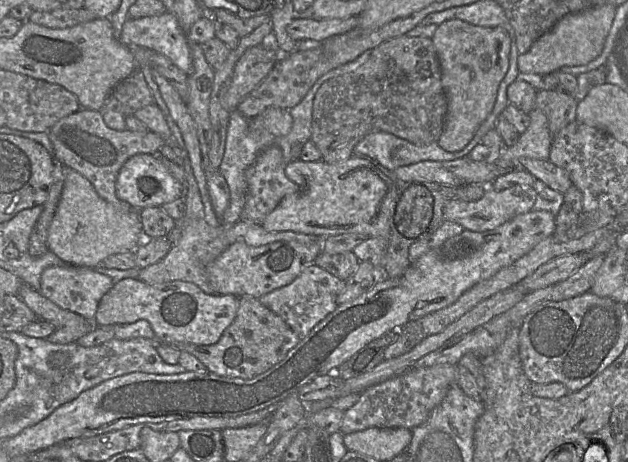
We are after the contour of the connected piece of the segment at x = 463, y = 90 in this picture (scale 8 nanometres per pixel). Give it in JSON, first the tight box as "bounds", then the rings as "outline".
{"bounds":[432,19,510,152],"outline":[[[449,19],[437,26],[432,41],[448,101],[443,131],[437,143],[448,152],[461,151],[493,110],[499,85],[509,69],[510,37],[502,27],[481,27]]]}

